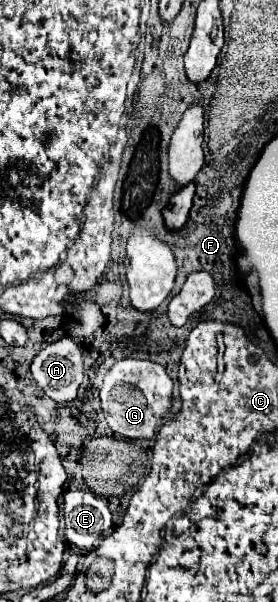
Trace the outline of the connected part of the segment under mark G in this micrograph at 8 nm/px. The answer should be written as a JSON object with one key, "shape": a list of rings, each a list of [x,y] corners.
{"shape":[[[117,361],[101,385],[101,407],[111,431],[129,439],[151,439],[159,419],[171,411],[171,387],[171,377],[153,361]]]}

